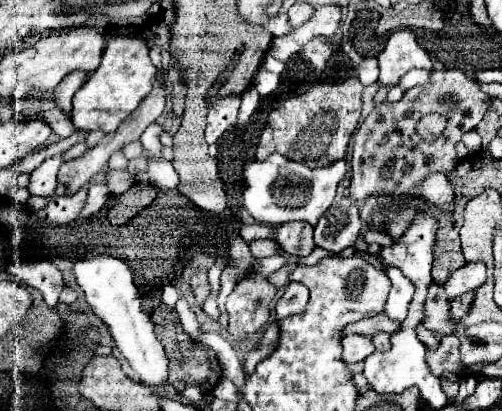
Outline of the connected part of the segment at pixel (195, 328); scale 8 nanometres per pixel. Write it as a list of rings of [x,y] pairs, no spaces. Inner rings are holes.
[[[179,300],[175,304],[175,312],[179,314],[179,320],[181,320],[181,324],[183,324],[183,330],[189,334],[189,338],[193,340],[193,342],[199,342],[199,336],[201,336],[201,324],[197,322],[197,316],[195,316],[195,312],[189,308],[189,304],[187,304],[187,300]]]

